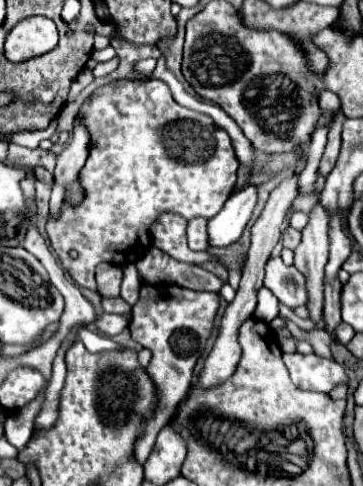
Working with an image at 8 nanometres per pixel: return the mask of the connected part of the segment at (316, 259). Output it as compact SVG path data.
M322 202L314 204L308 212L308 224L302 230L302 242L294 250L294 266L304 272L306 288L310 294L310 320L320 322L322 318L322 278L328 262L330 248L330 216Z

